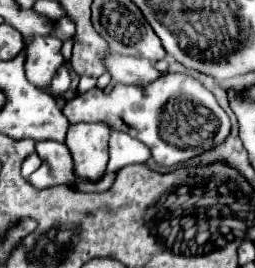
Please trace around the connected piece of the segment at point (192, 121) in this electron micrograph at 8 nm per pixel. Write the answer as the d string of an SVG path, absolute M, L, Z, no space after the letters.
M165 72L157 80L149 82L147 86L115 84L111 90L91 88L89 92L77 92L77 96L67 100L67 104L63 106L63 114L71 122L103 122L103 124L109 124L111 130L123 130L123 132L135 136L137 140L141 140L143 144L149 146L155 162L165 168L187 162L187 160L199 156L201 152L219 146L231 130L229 116L217 104L215 96L199 80L195 80L189 74L181 74L181 72Z

